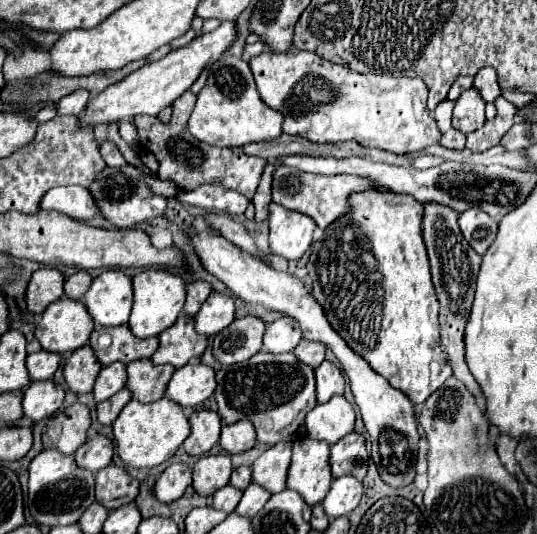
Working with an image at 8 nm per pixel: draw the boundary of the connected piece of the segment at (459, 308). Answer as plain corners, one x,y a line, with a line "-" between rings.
426,203
424,209
426,213
424,213
422,233
424,233
424,243
428,249
428,259
430,259
432,283
436,287
436,295
440,301
440,345
448,357
454,377
460,379
476,399
480,399
482,397
480,385
476,383
476,379
472,379
472,373
468,371
468,365
464,361
464,327
468,323
468,311
472,307
476,275
482,263
482,257
462,237
456,223
458,219
456,211
444,205
436,205
436,203

